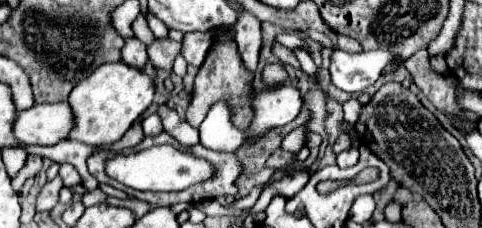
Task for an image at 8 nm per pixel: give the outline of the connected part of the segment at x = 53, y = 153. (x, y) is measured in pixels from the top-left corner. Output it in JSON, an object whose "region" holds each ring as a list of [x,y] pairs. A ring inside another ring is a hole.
{"region":[[[63,140],[54,146],[24,144],[24,150],[29,155],[49,158],[59,164],[72,164],[78,170],[82,185],[87,192],[98,187],[98,181],[89,173],[86,163],[88,157],[96,152],[97,146],[86,145],[76,140]]]}

